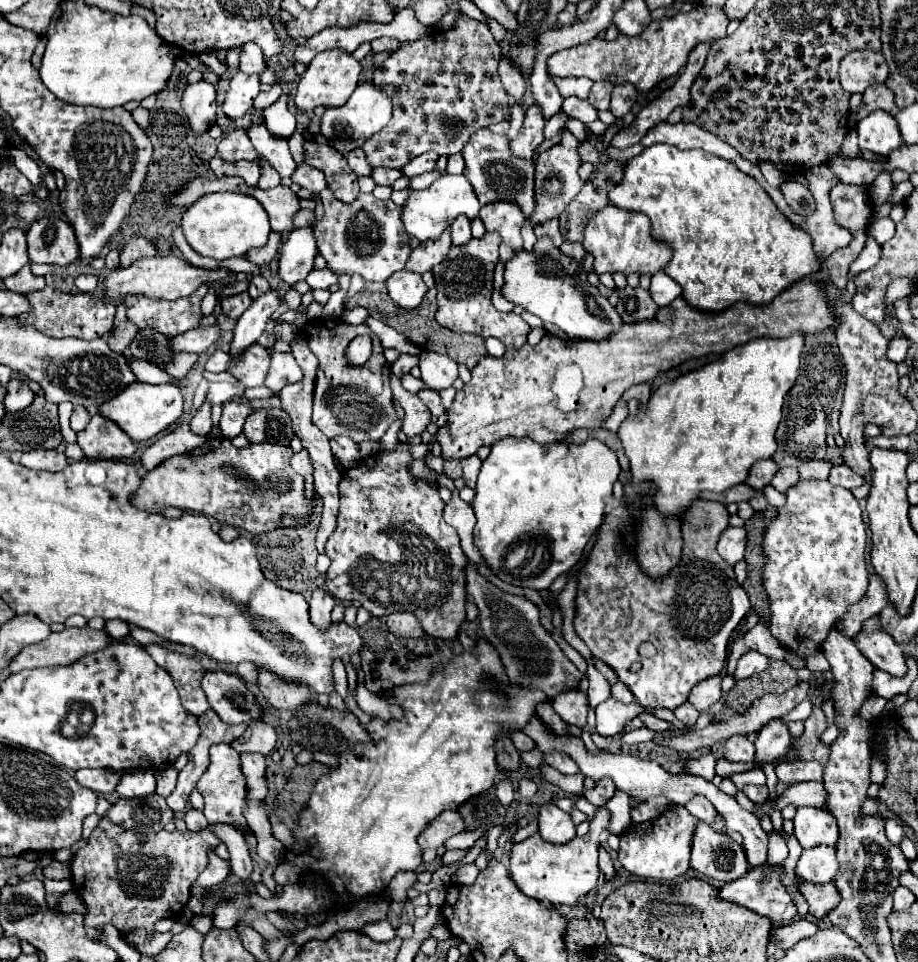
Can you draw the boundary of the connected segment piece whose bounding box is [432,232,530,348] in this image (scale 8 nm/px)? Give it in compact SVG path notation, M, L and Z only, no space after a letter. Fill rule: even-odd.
M486 232L482 238L472 238L466 246L452 248L448 258L434 266L434 280L438 290L438 312L436 322L456 334L480 334L484 338L494 336L506 348L522 346L526 342L526 334L530 326L516 314L502 314L498 312L490 298L492 298L492 272L498 262L498 234Z

